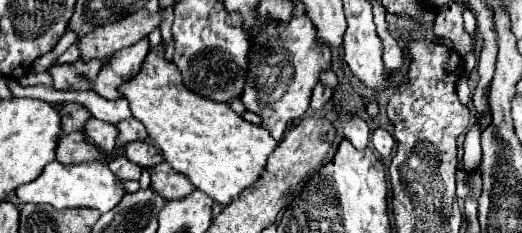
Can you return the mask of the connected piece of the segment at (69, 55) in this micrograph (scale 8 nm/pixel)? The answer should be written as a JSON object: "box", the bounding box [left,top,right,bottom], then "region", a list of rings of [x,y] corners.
{"box":[56,42,80,65],"region":[[[77,42],[71,45],[59,59],[56,61],[56,65],[65,63],[74,63],[80,59],[80,51]]]}

